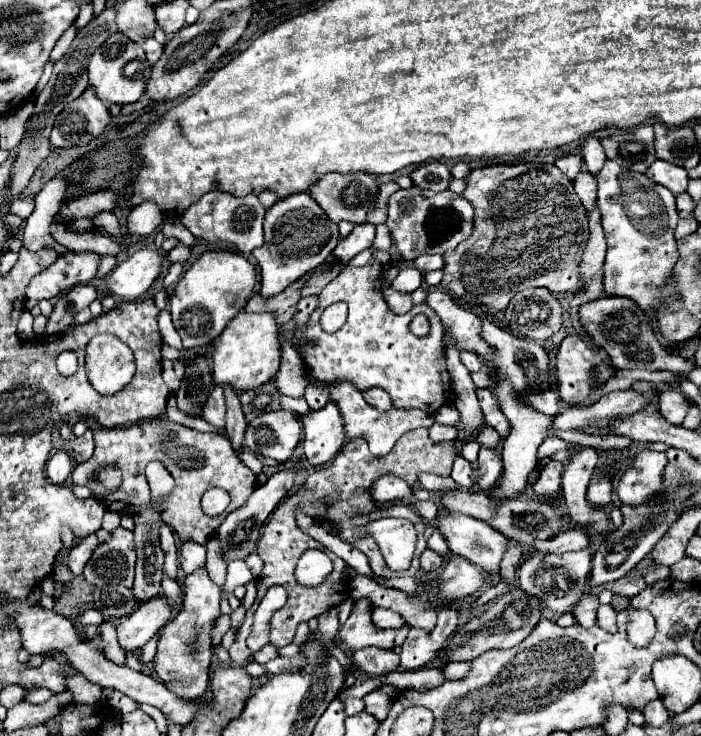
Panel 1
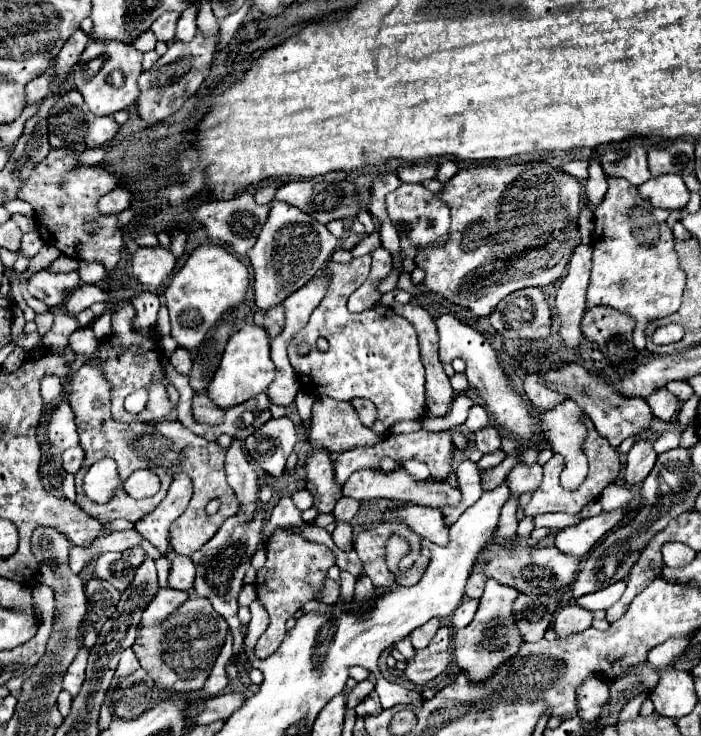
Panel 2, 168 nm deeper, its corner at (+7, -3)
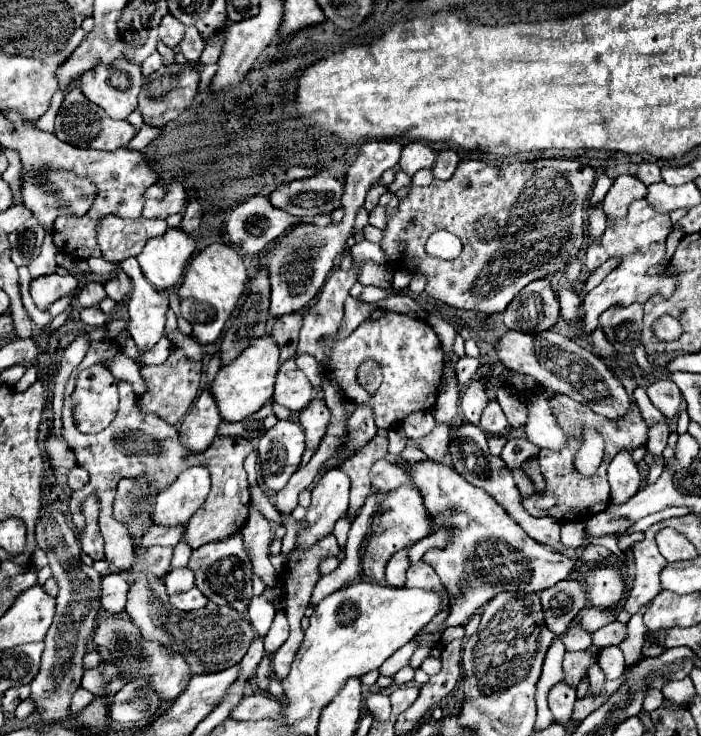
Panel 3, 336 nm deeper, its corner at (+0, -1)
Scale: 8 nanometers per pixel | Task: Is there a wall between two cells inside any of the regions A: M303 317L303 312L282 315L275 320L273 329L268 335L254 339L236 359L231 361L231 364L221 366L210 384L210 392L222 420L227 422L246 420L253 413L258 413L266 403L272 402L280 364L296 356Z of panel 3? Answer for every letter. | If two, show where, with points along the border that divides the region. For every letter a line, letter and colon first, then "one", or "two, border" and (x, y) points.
A: two, border (268, 333), (269, 337), (277, 345), (279, 352), (278, 361), (280, 363)

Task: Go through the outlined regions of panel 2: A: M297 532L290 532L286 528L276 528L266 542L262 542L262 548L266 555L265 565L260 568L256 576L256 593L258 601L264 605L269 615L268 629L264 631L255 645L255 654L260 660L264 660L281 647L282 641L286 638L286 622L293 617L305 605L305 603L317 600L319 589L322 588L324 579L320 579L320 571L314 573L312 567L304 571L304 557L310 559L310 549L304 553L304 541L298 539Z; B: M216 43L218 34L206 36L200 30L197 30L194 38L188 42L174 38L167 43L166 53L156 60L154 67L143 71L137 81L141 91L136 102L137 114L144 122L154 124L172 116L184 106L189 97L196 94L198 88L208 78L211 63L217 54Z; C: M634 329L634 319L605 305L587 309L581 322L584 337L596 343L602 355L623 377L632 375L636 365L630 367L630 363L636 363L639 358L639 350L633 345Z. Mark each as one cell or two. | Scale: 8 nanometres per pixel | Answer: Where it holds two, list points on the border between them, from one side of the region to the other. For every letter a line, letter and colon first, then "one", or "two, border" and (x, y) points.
A: one
B: one
C: one

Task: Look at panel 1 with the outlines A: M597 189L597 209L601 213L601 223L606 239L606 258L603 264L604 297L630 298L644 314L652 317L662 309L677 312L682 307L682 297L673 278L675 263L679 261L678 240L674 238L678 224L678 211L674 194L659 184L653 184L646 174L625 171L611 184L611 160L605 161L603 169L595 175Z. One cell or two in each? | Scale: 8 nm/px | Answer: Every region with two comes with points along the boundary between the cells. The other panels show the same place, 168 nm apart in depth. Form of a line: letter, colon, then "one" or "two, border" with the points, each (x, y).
A: one

